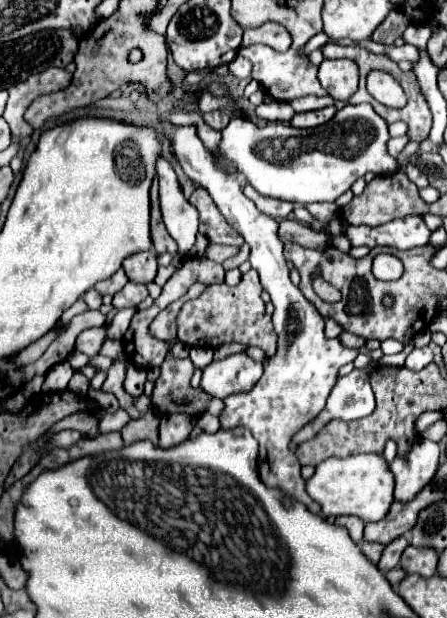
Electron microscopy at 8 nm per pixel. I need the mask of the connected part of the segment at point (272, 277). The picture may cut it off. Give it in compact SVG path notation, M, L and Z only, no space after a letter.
M164 123L166 137L172 141L178 155L180 167L192 179L192 183L204 187L214 199L226 221L244 237L250 245L250 263L260 275L264 291L270 293L274 311L272 323L278 335L278 349L272 357L264 359L264 375L246 393L234 393L224 399L224 411L220 413L222 429L248 427L260 443L258 469L260 477L268 487L278 487L286 495L304 503L312 513L320 513L320 505L306 493L304 479L300 475L300 463L290 449L292 437L312 419L320 415L326 405L326 397L338 381L342 365L352 363L358 349L348 349L340 339L328 339L324 335L324 317L316 307L302 295L302 291L290 281L290 269L282 255L282 243L278 239L278 221L260 213L256 205L242 193L236 177L218 169L212 153L200 141L196 127L172 127Z

